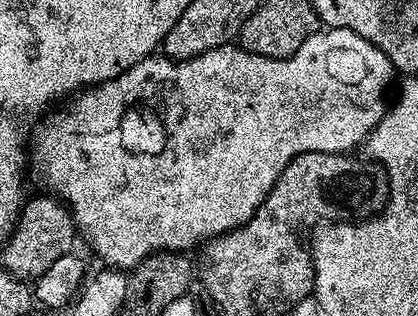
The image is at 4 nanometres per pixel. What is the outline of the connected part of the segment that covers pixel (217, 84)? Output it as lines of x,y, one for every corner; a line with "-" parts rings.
349,29
317,31
287,59
254,55
236,43
219,45
188,61
173,61
170,57
153,55
134,63
134,67
130,67
114,79
79,90
67,102
68,109
62,110
61,113
49,112
35,126
37,129
33,133
31,130
30,169
31,172
32,169
36,172
37,179
48,188
45,190
49,194
55,195
68,206
76,224
77,234
83,240
84,237
88,240
89,247
104,260
101,262
114,269
129,271
154,253
161,251
178,253
191,251
192,248
195,250
201,243
210,241
213,237
221,237
223,233
229,233
231,229
246,224
274,187
278,175
282,175
284,168
298,155
344,153
353,150
350,148
359,141
360,144
367,142
374,127
385,115
386,102
389,100
388,84
391,83
392,76
394,76
392,60
381,49
374,47
374,43
362,39
362,35

